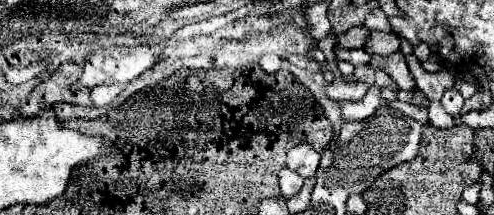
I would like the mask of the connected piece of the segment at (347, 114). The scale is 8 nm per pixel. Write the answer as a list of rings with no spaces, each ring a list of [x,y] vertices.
[[[371,87],[371,91],[367,91],[367,95],[361,101],[341,101],[339,105],[343,121],[365,121],[381,105],[379,89]]]

